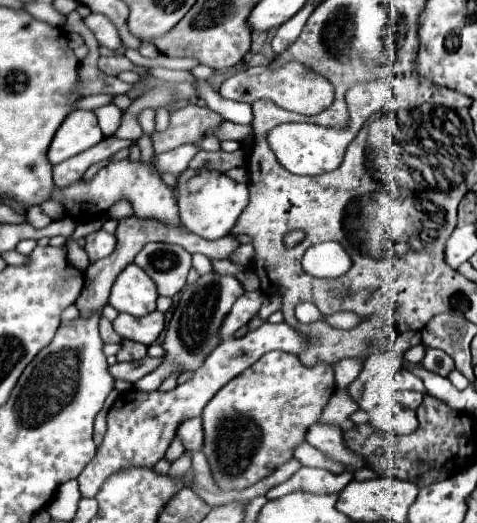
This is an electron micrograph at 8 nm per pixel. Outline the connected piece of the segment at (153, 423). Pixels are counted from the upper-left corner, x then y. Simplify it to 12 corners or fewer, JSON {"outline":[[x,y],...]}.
{"outline":[[285,321],[229,337],[173,391],[123,391],[77,477],[95,497],[113,473],[153,467],[177,425],[273,349],[309,339]]}

